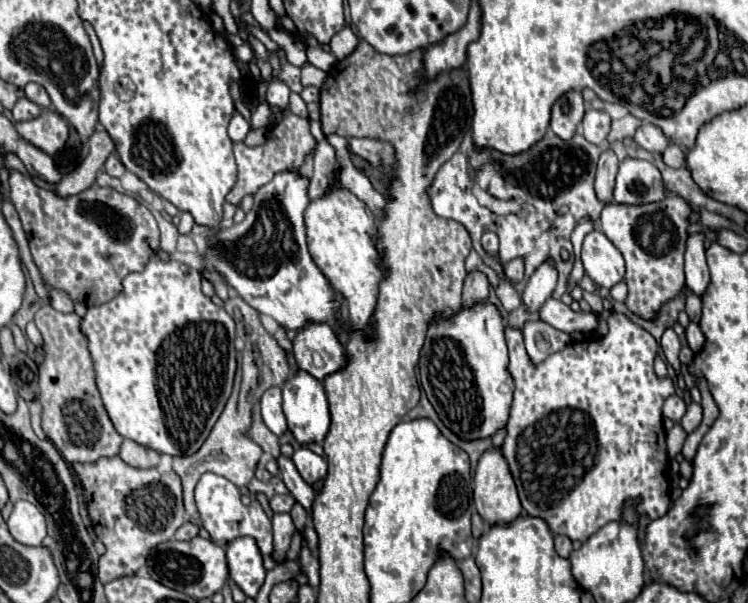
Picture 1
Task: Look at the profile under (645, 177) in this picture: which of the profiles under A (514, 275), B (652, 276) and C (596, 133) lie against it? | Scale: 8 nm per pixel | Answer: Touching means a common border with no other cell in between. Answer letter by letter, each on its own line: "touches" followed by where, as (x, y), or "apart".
A: apart
B: touches (641, 203)
C: apart

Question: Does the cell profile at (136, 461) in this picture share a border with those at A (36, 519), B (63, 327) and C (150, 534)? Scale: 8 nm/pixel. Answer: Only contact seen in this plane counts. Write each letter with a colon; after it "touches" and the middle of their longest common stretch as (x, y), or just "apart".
A: apart
B: touches (120, 446)
C: touches (132, 466)

